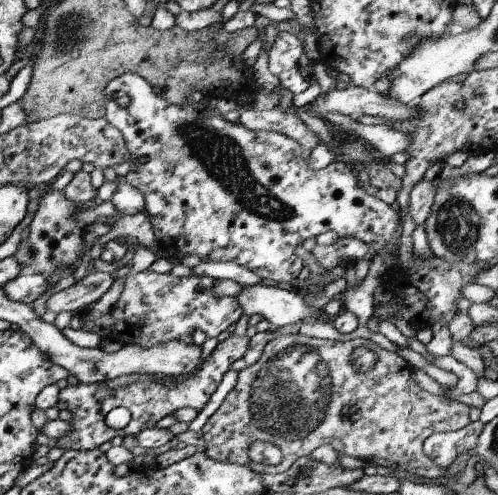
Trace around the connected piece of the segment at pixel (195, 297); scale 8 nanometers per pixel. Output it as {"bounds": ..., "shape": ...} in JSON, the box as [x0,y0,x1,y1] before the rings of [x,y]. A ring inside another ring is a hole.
{"bounds":[109,269,242,347],"shape":[[[147,269],[137,274],[127,274],[121,294],[109,314],[115,321],[111,326],[111,339],[121,345],[138,344],[142,347],[169,341],[191,342],[191,332],[201,330],[207,338],[216,337],[229,324],[242,315],[236,298],[213,298],[209,288],[215,280],[207,277],[175,277],[169,273],[157,274]],[[200,286],[200,290],[199,290]]]}

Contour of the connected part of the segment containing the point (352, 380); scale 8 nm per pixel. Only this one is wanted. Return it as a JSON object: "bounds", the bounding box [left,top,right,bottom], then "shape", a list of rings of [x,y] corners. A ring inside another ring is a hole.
{"bounds":[200,333,469,477],"shape":[[[300,333],[280,335],[276,338],[266,342],[260,358],[254,364],[247,364],[247,366],[237,373],[236,382],[233,388],[229,390],[226,396],[223,398],[221,404],[211,416],[207,419],[205,424],[200,429],[201,436],[204,440],[205,450],[204,453],[214,461],[217,462],[230,462],[236,465],[243,465],[245,462],[249,462],[248,446],[255,441],[269,441],[273,445],[277,446],[281,450],[282,459],[281,462],[293,462],[300,456],[307,456],[313,449],[316,449],[319,445],[329,444],[336,453],[351,456],[353,458],[361,459],[363,462],[367,462],[371,458],[381,458],[381,460],[389,460],[393,462],[395,466],[400,466],[400,469],[405,470],[415,475],[423,475],[427,472],[432,472],[437,477],[451,477],[452,475],[458,476],[459,473],[465,468],[465,462],[467,462],[468,455],[459,455],[449,466],[448,469],[441,467],[433,467],[433,460],[431,460],[422,449],[422,442],[430,434],[433,433],[446,433],[449,431],[456,431],[463,428],[469,419],[467,418],[467,411],[469,407],[461,402],[454,401],[447,397],[445,394],[442,396],[430,394],[421,389],[417,383],[415,383],[411,377],[409,377],[411,366],[401,356],[392,351],[386,351],[381,349],[378,345],[370,341],[369,339],[356,338],[350,341],[334,341],[329,339],[318,339],[314,337],[307,337]],[[367,347],[371,352],[377,355],[377,362],[375,366],[366,373],[355,372],[355,369],[351,366],[350,354],[354,348]]]}

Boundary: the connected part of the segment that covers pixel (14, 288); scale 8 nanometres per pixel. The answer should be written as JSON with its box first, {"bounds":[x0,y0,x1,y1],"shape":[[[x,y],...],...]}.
{"bounds":[2,275,47,304],"shape":[[[17,275],[9,282],[2,284],[2,293],[13,302],[31,304],[47,285],[45,275]]]}

